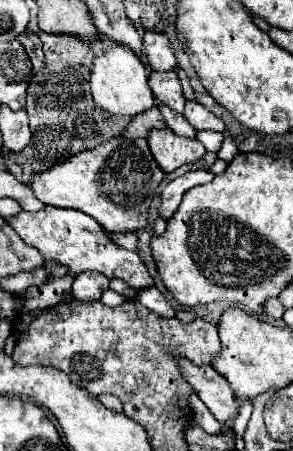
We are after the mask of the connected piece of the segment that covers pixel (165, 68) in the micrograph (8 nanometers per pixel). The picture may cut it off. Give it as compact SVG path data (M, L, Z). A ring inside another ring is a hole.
M145 32L141 52L145 54L149 68L155 72L169 72L175 68L175 54L169 52L169 40L165 40L165 36Z

